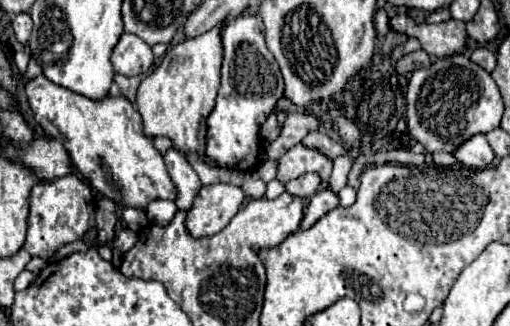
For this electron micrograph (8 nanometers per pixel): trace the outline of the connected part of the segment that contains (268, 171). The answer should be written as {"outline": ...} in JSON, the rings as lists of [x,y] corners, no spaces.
{"outline":[[[267,160],[265,164],[262,164],[257,170],[260,178],[264,182],[269,182],[271,179],[275,179],[275,172],[277,172],[277,160]]]}

